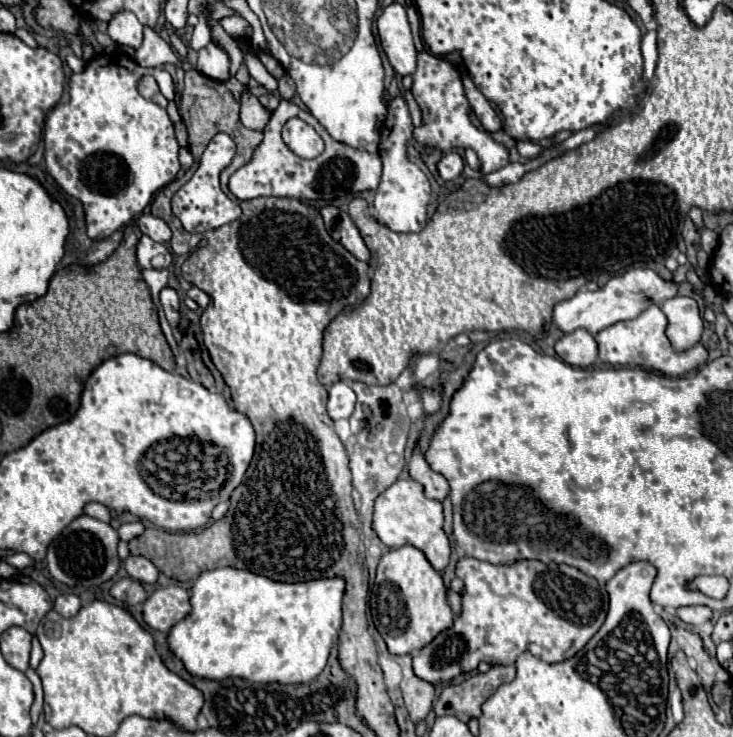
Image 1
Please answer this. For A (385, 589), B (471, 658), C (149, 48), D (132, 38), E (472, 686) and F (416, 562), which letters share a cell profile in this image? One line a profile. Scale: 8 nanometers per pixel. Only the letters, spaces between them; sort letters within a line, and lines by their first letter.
A F
B
C
D
E

